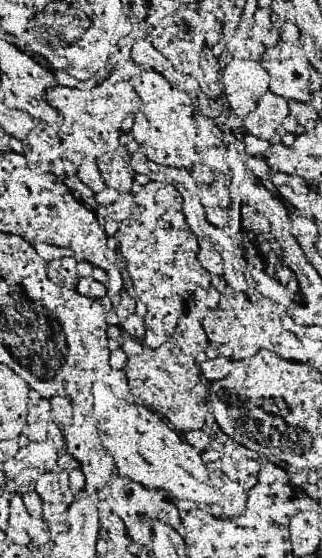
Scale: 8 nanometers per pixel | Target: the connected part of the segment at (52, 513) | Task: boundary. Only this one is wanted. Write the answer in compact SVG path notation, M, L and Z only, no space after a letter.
M59 502L59 504L43 504L43 520L49 522L49 524L65 522L67 510L69 510L69 504L67 504L67 502Z

